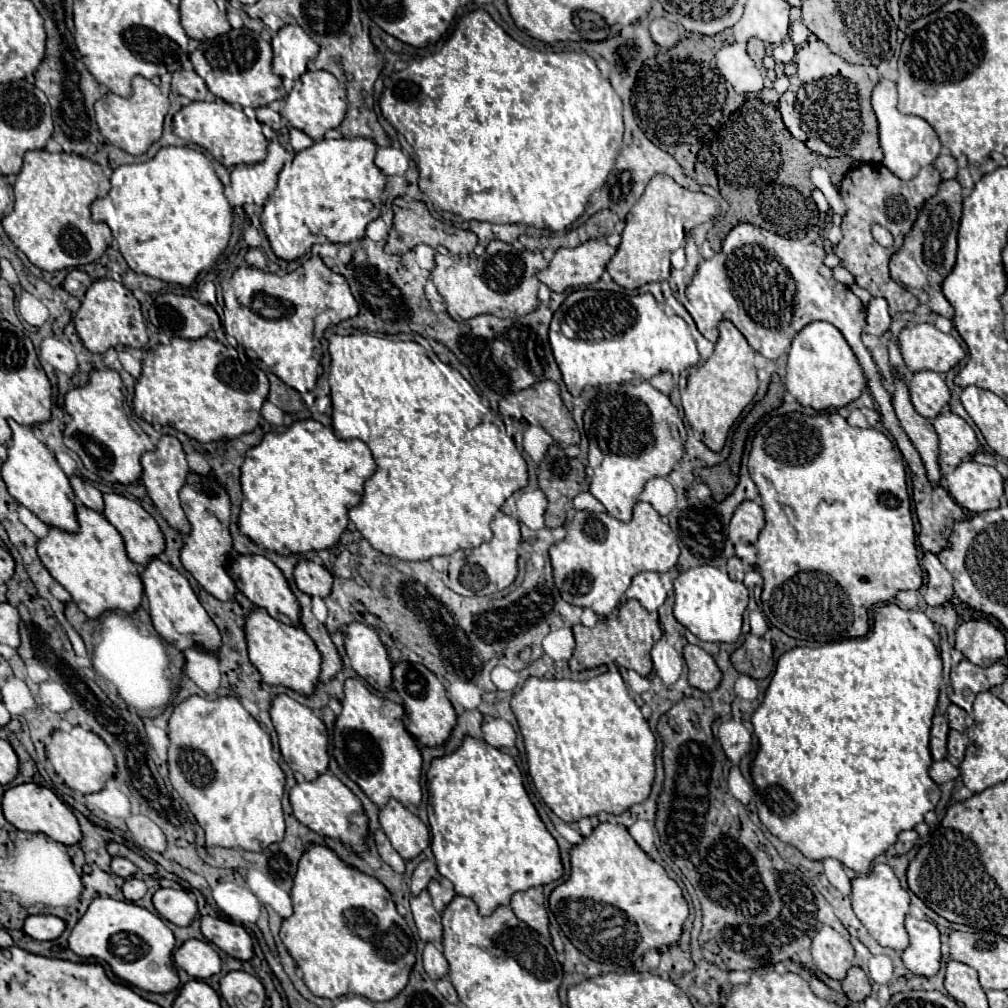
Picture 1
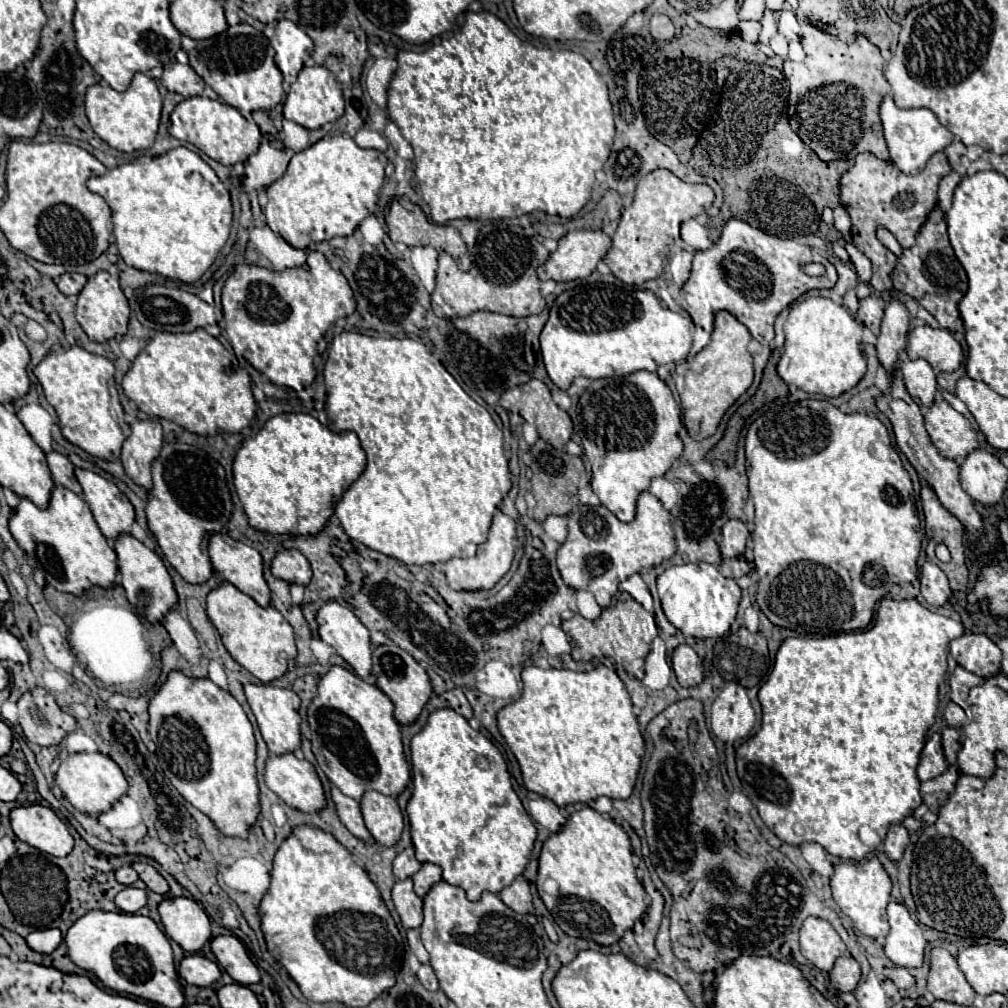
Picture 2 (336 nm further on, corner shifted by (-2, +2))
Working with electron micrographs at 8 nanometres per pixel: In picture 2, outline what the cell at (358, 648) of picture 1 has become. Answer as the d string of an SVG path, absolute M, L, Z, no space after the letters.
M328 601L318 611L316 621L322 641L332 645L360 677L368 677L372 673L372 643L362 621L336 601Z

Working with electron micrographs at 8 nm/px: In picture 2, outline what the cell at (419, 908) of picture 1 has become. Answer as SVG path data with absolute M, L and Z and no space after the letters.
M412 879L396 881L392 889L394 907L406 929L418 929L422 925L422 898L414 893Z

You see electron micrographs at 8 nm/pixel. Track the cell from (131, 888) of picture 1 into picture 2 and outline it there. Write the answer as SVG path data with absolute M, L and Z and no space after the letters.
M124 887L118 895L116 895L116 905L124 911L124 913L136 913L138 909L142 909L148 901L146 891L138 889L138 887Z

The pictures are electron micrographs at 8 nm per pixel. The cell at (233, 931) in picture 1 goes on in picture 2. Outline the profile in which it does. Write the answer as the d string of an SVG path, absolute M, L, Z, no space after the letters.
M218 935L210 941L212 953L216 955L220 967L240 985L252 985L260 981L260 971L246 953L246 947L236 935Z

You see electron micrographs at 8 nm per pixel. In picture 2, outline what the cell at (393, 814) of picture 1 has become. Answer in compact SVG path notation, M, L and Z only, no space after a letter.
M370 789L364 793L360 807L362 807L364 823L372 833L372 837L376 839L376 843L394 847L404 831L404 817L396 797L386 797Z

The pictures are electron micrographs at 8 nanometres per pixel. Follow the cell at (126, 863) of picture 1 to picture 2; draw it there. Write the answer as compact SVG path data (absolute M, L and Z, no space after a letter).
M122 865L122 867L116 871L116 879L118 879L118 883L122 883L122 885L132 885L132 883L138 879L138 873L136 873L130 865Z

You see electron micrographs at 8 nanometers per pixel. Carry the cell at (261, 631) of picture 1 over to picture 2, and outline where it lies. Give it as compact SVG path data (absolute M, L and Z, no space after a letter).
M222 583L208 595L206 611L214 627L220 631L228 653L256 679L268 683L286 673L288 661L294 659L294 631L290 631L290 623L282 619L280 611L274 607L260 607L252 597L238 591L232 583Z

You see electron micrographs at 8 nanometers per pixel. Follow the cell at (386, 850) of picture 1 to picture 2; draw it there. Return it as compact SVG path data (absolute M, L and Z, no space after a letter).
M332 787L332 799L334 799L336 811L338 811L342 823L348 827L348 831L350 831L354 837L362 839L362 841L372 843L374 839L372 839L370 831L368 831L366 825L364 825L362 811L360 811L360 803L358 803L356 799L352 799L352 797L344 795L344 793L340 793L336 787Z

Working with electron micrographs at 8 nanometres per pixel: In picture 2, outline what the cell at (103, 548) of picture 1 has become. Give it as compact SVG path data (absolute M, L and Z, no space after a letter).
M56 485L52 489L48 509L38 509L30 499L22 499L10 517L10 533L28 557L36 559L36 567L44 571L46 583L58 591L82 597L90 585L110 589L116 585L118 557L108 545L98 523L94 523L88 503L74 491Z

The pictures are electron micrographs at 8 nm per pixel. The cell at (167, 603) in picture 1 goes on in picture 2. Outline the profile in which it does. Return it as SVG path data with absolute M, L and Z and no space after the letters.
M120 535L114 543L114 551L118 555L118 569L122 575L122 587L126 589L128 601L150 623L162 623L166 613L178 605L178 593L174 589L172 577L164 561L154 549L140 543L132 535Z

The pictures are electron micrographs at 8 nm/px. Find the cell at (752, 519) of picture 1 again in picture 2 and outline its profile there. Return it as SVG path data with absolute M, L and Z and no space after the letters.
M730 519L722 527L722 557L740 557L748 539L748 527L740 519Z

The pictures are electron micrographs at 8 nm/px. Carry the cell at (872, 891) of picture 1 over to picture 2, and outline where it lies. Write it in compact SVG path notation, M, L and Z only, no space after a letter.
M876 857L866 861L848 861L834 865L834 875L830 879L832 897L840 905L840 909L852 919L854 927L872 939L884 939L890 933L890 925L886 923L886 905L892 893L892 881L884 871L882 863Z

